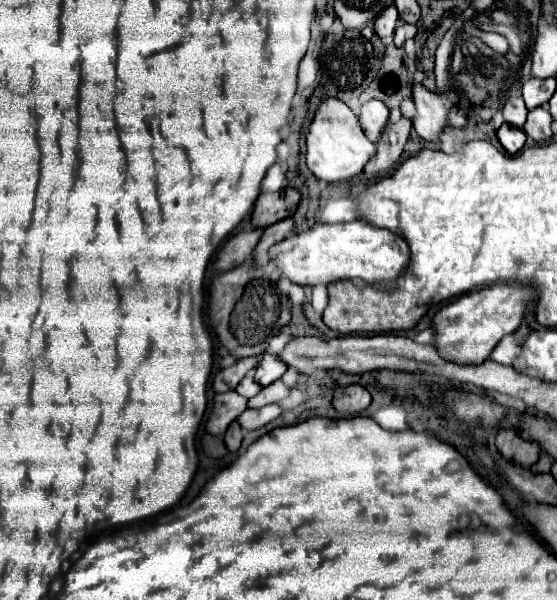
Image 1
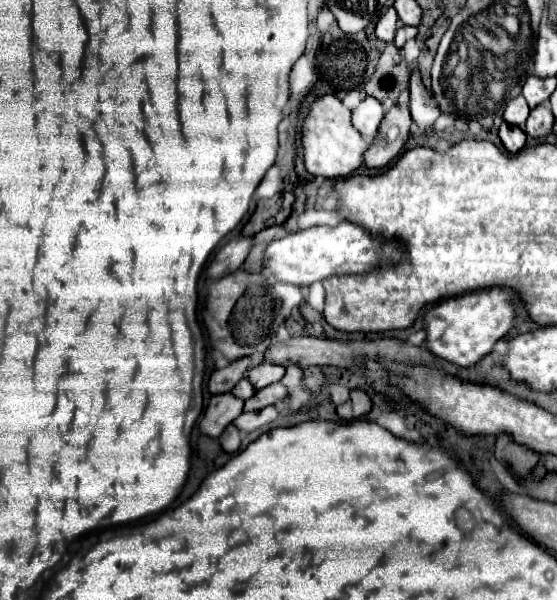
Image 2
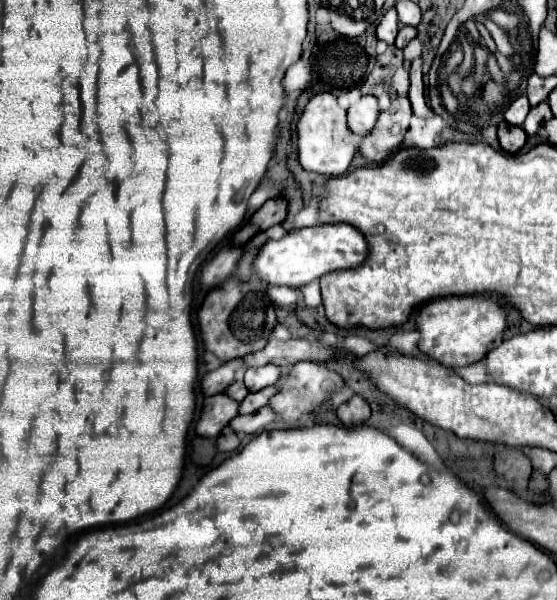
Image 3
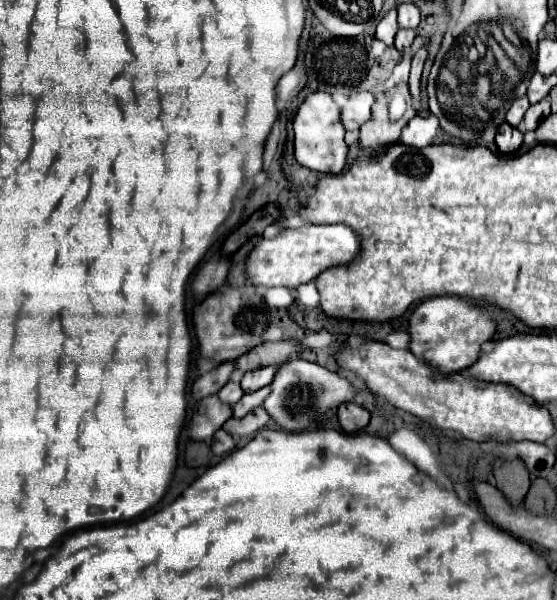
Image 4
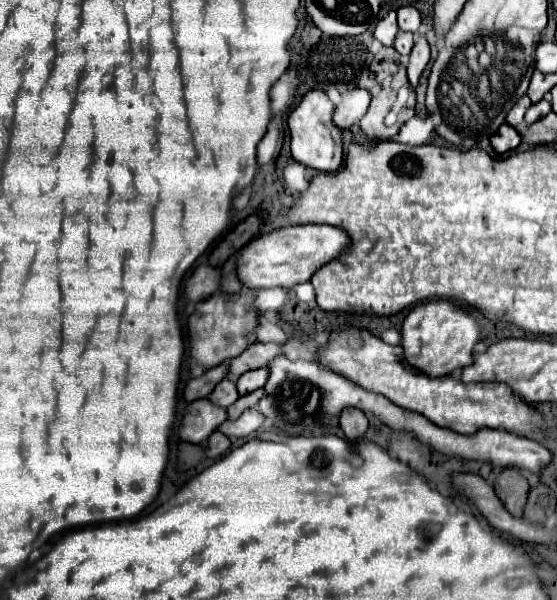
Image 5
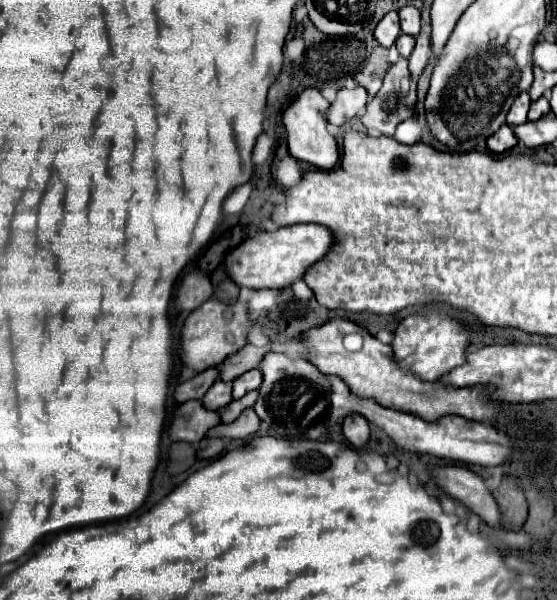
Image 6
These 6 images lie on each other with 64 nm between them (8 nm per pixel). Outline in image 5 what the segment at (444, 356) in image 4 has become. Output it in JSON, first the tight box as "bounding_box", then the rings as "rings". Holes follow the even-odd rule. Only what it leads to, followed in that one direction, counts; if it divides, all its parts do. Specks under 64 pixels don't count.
{"bounding_box":[402,300,482,376],"rings":[[[428,300],[418,304],[402,324],[402,348],[414,368],[428,372],[428,376],[446,376],[462,370],[474,360],[474,346],[482,338],[478,320],[448,300]]]}

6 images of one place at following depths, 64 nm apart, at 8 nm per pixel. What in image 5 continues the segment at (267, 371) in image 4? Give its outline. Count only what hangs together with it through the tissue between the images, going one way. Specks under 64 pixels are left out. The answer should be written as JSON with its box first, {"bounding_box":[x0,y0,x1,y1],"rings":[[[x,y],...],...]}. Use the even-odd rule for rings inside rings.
{"bounding_box":[236,368,268,396],"rings":[[[258,368],[258,370],[246,372],[244,376],[240,376],[240,380],[238,380],[236,386],[238,386],[240,396],[244,396],[248,392],[254,392],[258,388],[264,388],[266,380],[268,380],[268,370],[266,368]]]}

